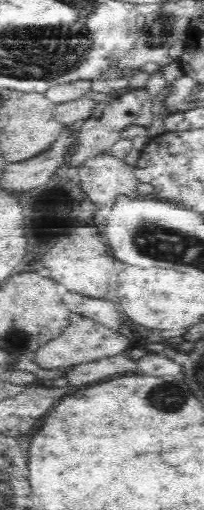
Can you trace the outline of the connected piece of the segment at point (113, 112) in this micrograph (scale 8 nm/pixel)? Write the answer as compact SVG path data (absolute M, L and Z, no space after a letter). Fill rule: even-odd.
M129 88L107 103L100 119L89 118L80 123L77 152L72 155L69 166L110 149L121 138L120 131L135 122L147 98L146 88Z

